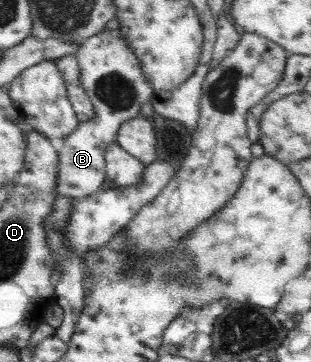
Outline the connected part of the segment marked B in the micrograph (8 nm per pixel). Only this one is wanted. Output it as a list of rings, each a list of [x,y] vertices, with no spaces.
[[[119,29],[102,30],[100,33],[87,37],[79,43],[74,53],[80,68],[80,83],[88,94],[94,107],[94,117],[78,124],[78,127],[63,138],[50,138],[51,144],[58,152],[57,184],[55,191],[58,197],[86,198],[103,186],[109,185],[106,173],[104,150],[116,139],[120,126],[125,121],[141,115],[141,106],[148,103],[154,96],[153,87],[149,84],[136,54],[129,48],[125,37]]]

